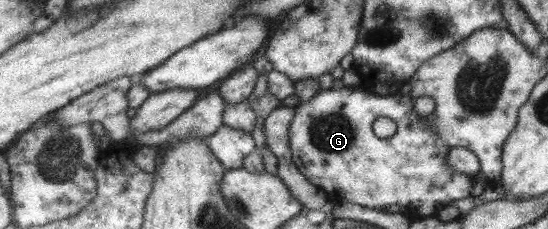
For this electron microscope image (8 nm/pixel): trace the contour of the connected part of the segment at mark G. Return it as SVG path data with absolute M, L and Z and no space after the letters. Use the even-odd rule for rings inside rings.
M342 85L341 87L332 87L330 89L319 90L309 102L301 102L298 106L295 107L295 115L291 126L289 126L289 143L290 150L292 153L292 159L294 164L298 167L298 170L307 178L310 185L317 185L327 192L330 199L333 199L335 204L343 202L356 203L362 205L366 208L381 210L384 205L403 205L403 207L409 207L413 203L421 203L421 201L427 201L427 205L436 205L435 207L441 208L451 201L457 201L457 199L463 199L463 197L469 197L471 195L471 188L473 183L475 183L476 176L469 174L459 173L453 168L449 168L447 164L447 155L449 155L449 146L433 132L425 126L423 120L419 120L417 112L413 110L414 101L411 98L410 94L402 94L400 92L389 95L388 93L382 94L378 89L378 94L369 95L365 93L364 90L361 90L360 87L350 88ZM378 117L389 117L393 119L397 124L397 130L395 134L389 138L381 139L375 136L373 132L373 122Z

